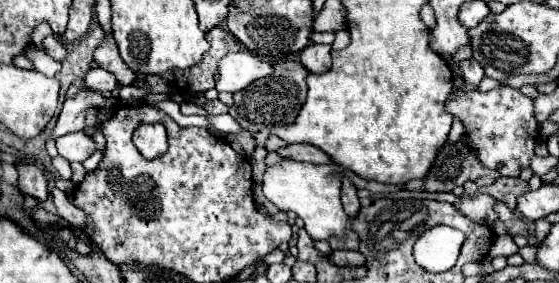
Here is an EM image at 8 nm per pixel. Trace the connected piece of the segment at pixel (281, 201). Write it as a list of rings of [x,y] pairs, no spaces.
[[[280,162],[276,166],[266,168],[262,190],[264,196],[276,204],[280,210],[296,212],[310,232],[312,240],[328,240],[332,236],[344,238],[350,228],[350,218],[340,202],[340,170],[336,164],[316,166],[304,162]]]

